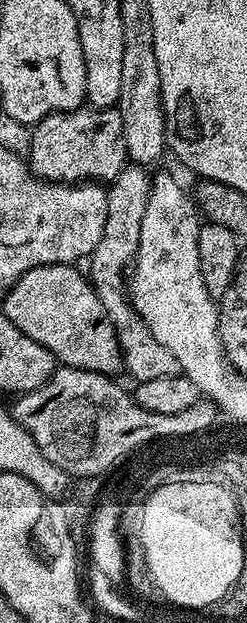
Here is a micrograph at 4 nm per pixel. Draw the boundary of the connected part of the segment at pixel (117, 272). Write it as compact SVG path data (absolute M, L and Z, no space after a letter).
M126 165L119 177L108 184L107 225L103 225L99 245L95 245L93 254L87 259L87 278L92 283L99 301L103 301L107 317L111 317L111 325L117 334L121 356L125 362L124 370L130 371L137 383L155 381L155 377L171 377L181 370L174 355L164 345L159 345L155 337L151 337L151 329L143 325L143 317L139 317L139 313L127 298L127 272L137 257L139 233L143 233L143 216L147 213L147 201L152 188L150 172L133 165Z

